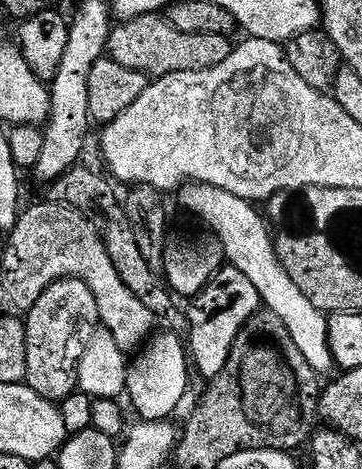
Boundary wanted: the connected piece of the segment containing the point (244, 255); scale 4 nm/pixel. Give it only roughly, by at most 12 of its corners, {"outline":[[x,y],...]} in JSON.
{"outline":[[216,186],[176,197],[256,286],[308,366],[333,373],[327,313],[274,249],[267,217]]}

